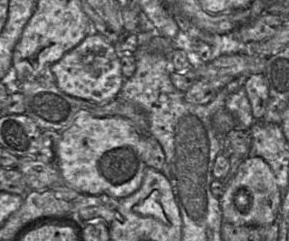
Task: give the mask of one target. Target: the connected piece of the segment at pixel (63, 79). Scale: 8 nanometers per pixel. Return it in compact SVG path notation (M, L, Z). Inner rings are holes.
M96 33L87 35L81 43L50 67L55 76L55 84L65 94L94 103L109 103L118 97L125 80L120 56L114 44Z

